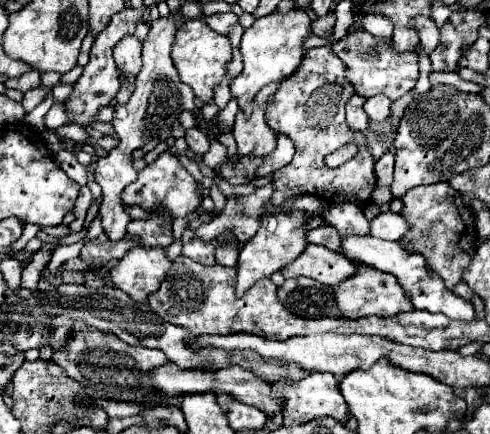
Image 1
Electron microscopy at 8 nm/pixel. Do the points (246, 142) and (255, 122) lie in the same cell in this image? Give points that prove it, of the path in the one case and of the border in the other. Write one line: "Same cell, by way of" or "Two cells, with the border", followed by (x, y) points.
Same cell, by way of (249, 139)

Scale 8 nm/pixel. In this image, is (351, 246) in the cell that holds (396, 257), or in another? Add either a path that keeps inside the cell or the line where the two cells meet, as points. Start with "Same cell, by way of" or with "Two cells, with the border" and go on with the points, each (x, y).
Same cell, by way of (374, 253)

